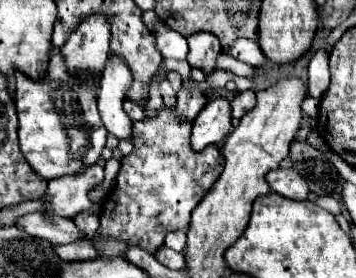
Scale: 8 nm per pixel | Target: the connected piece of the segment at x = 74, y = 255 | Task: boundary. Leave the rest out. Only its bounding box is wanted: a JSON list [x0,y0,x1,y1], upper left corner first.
[55,239,97,261]

